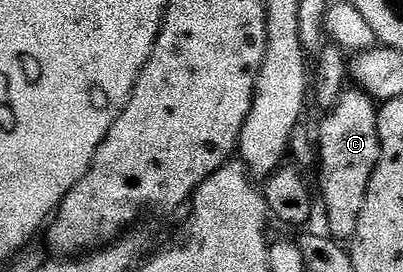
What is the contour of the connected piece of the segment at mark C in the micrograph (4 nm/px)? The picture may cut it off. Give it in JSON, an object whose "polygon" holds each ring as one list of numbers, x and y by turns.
{"polygon":[[346,90,341,93,341,100,338,102,338,104,336,104,335,107,332,108,328,113,328,115,326,115,329,117,327,117,326,120,321,124,321,144,319,140,319,164,321,160,321,192,319,188,319,196,320,199,321,196,323,199,325,199,325,220,327,223,329,223,329,229,327,229,328,235,338,242,352,241,355,230,359,226,359,214,363,210,363,202,367,198,367,190,369,189,369,183,371,182,371,174,375,170,375,166,377,165,377,163,379,162,379,158,381,157,381,138,380,132,377,129,378,113,378,105,375,103,372,96,369,96,367,95,367,93,360,90]]}

